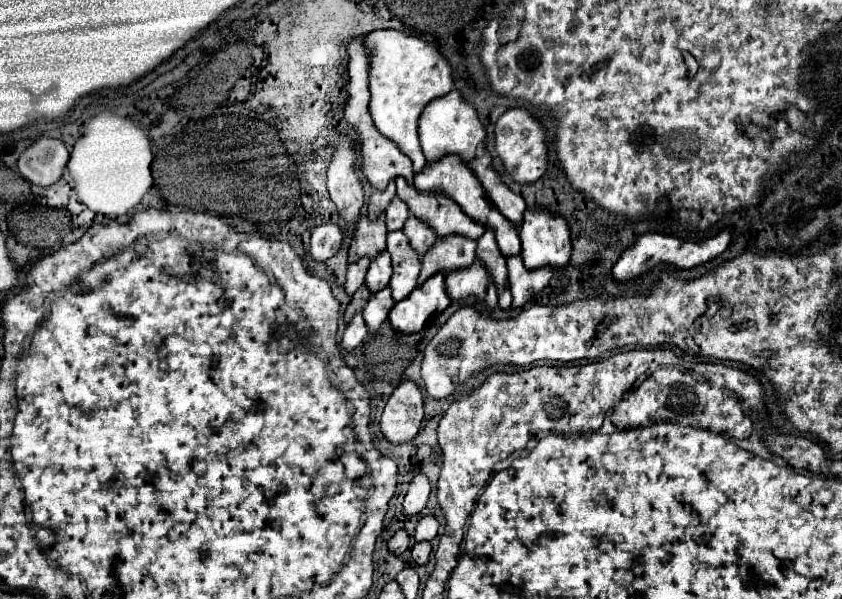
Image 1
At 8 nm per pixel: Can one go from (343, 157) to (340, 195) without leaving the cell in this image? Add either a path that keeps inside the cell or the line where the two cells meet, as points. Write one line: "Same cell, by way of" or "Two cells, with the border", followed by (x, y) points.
Same cell, by way of (343, 177)

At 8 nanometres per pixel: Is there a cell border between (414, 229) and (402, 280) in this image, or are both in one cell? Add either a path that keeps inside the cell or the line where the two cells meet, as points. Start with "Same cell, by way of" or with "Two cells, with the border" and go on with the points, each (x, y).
Two cells, with the border (403, 230), (413, 251), (422, 258)

